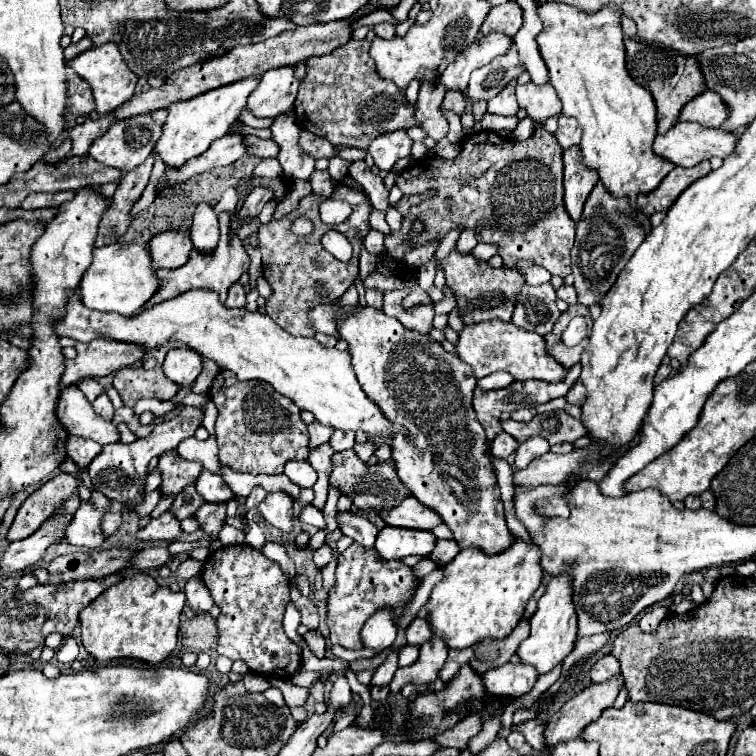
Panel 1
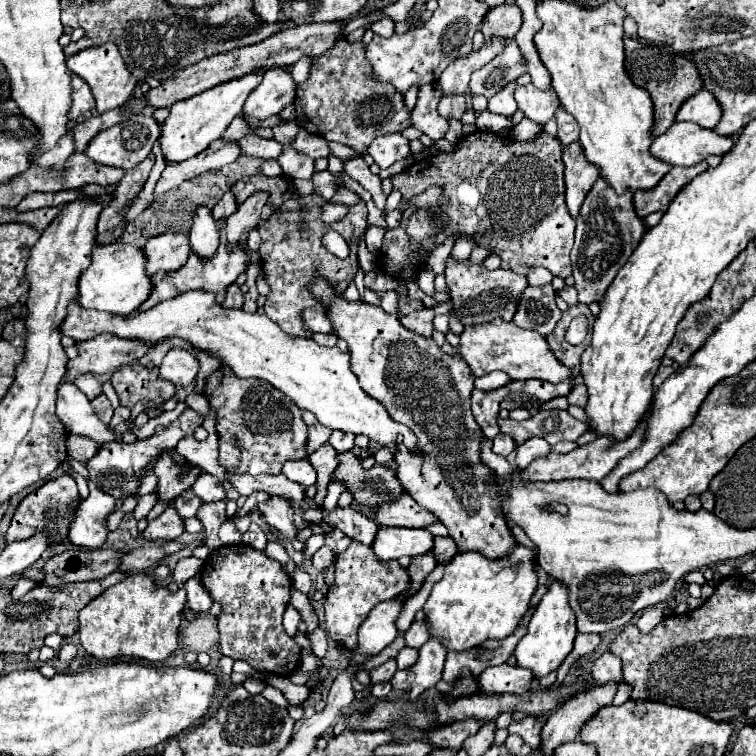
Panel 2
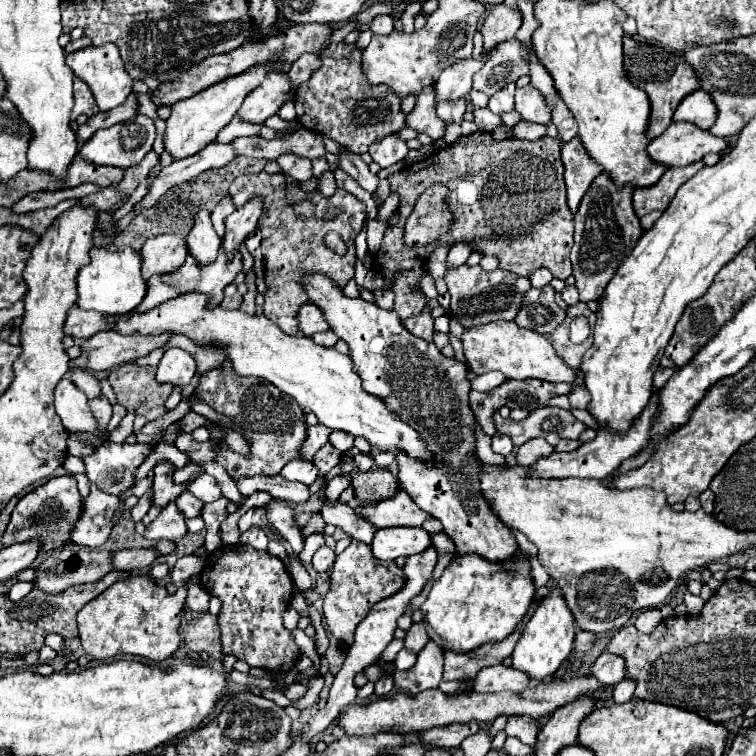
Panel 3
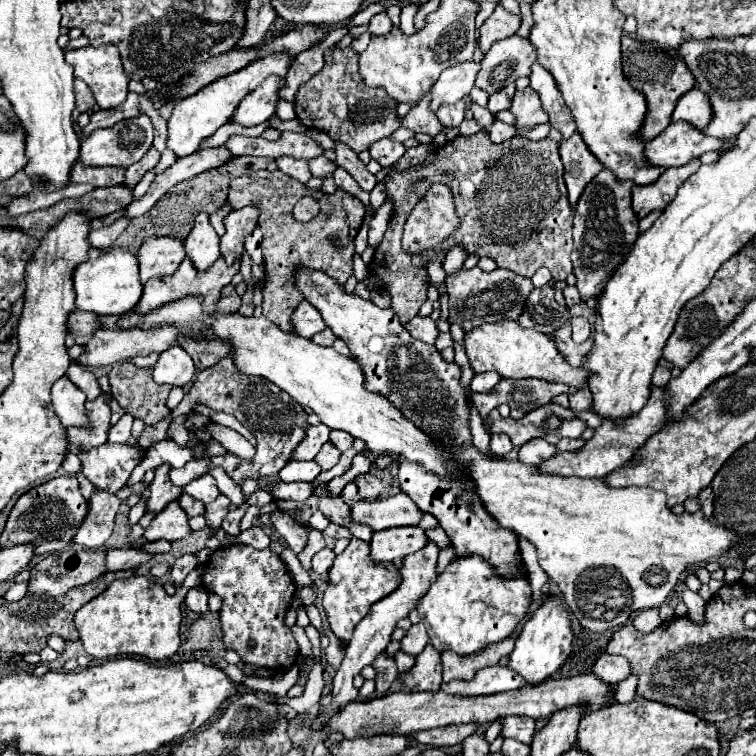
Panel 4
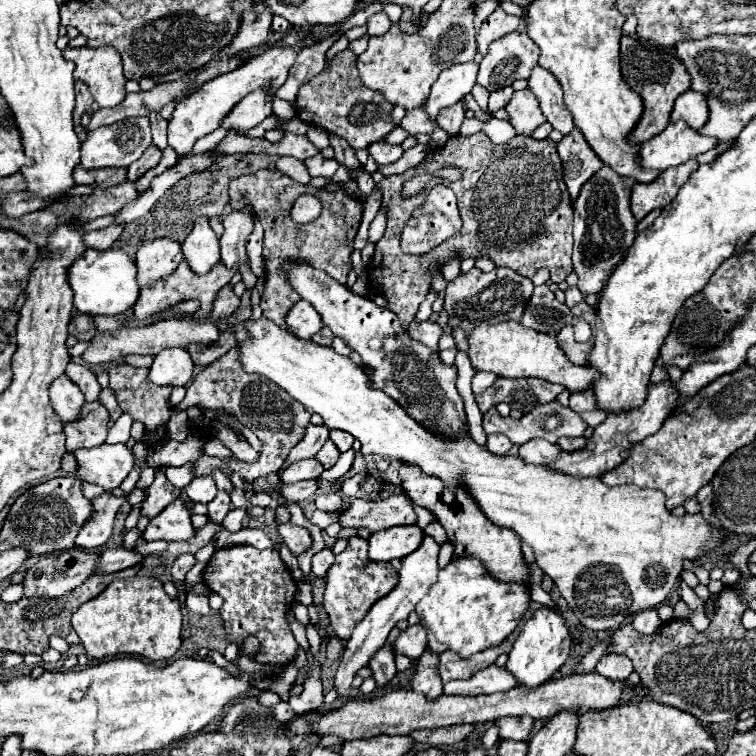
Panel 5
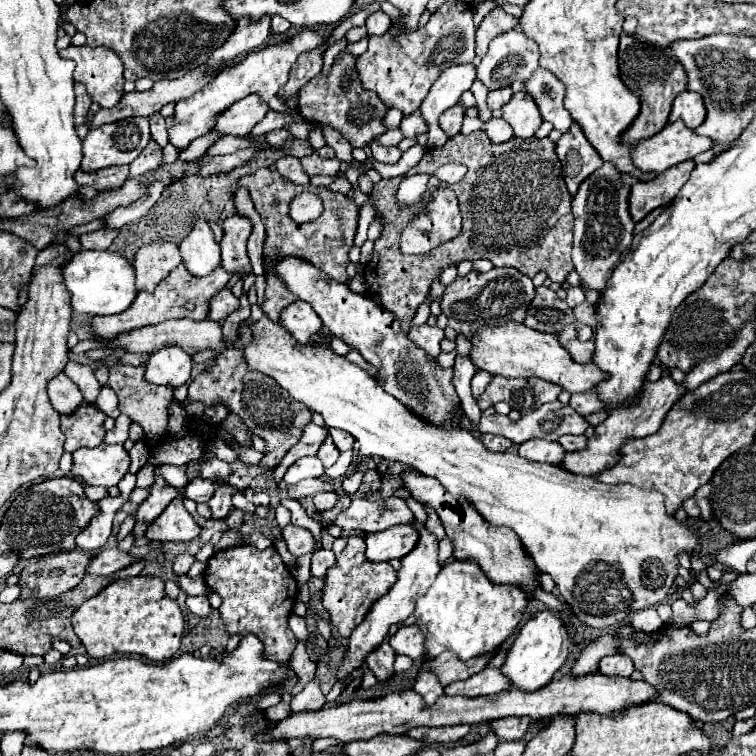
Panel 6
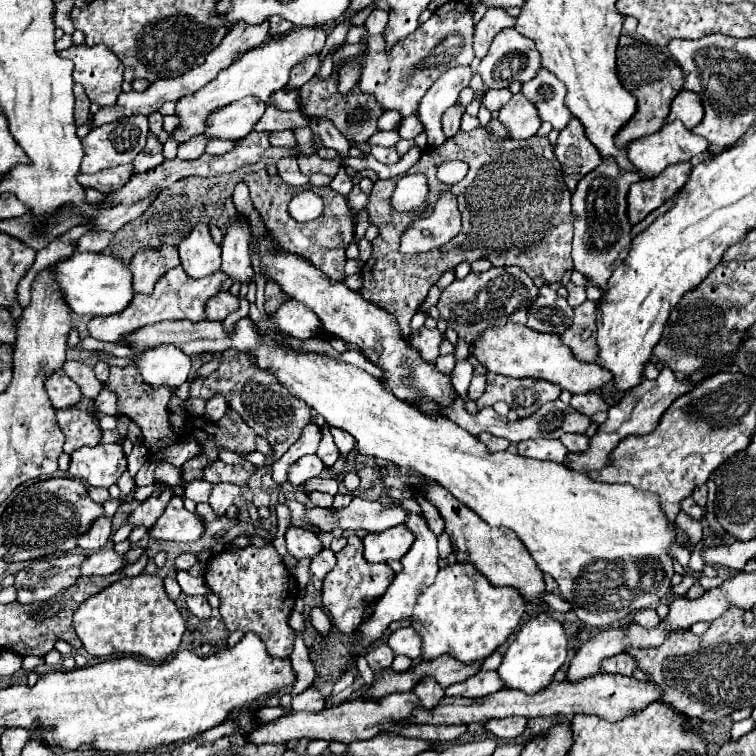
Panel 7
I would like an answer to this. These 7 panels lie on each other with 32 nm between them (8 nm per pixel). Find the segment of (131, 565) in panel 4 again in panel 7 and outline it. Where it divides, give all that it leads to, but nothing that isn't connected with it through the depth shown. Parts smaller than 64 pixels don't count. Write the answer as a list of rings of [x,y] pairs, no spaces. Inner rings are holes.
[[[102,548],[102,550],[86,556],[86,560],[82,564],[82,576],[92,576],[92,574],[106,576],[110,572],[120,570],[124,564],[126,564],[126,560],[122,554],[118,554],[112,548]]]

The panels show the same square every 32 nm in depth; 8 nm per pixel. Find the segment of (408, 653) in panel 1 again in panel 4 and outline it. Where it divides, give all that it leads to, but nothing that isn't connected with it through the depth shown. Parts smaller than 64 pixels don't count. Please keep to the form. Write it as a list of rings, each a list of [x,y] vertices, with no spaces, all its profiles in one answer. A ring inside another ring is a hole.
[[[398,652],[396,654],[396,666],[398,666],[398,672],[408,672],[412,666],[414,666],[414,656],[408,656],[406,652]]]

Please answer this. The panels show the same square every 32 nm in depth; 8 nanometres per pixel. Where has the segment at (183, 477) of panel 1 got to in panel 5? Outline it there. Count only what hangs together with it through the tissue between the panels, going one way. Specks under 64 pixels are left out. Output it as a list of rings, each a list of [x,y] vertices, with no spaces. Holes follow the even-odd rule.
[[[166,466],[158,468],[154,482],[148,486],[148,496],[142,502],[142,516],[148,516],[148,518],[158,516],[168,506],[168,502],[176,500],[182,492],[180,488],[176,488],[168,482],[164,470],[166,470]]]

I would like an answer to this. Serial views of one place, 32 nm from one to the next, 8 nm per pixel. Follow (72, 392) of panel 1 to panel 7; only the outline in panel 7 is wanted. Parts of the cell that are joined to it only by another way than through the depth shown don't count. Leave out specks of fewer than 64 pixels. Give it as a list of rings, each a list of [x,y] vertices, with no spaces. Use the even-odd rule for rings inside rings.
[[[64,370],[54,372],[48,380],[46,380],[46,392],[50,396],[50,402],[56,410],[64,410],[64,408],[72,408],[80,402],[82,394],[80,388],[64,374]]]

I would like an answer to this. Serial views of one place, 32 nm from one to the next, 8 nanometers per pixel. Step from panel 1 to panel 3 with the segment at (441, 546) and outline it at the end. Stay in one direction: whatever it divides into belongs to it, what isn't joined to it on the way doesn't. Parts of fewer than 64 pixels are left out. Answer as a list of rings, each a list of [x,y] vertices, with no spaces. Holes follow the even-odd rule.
[[[432,534],[432,546],[436,548],[438,556],[442,554],[454,554],[454,544],[446,534]]]

